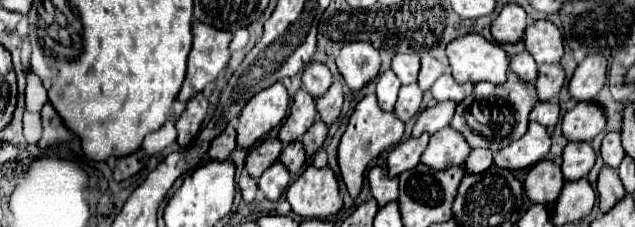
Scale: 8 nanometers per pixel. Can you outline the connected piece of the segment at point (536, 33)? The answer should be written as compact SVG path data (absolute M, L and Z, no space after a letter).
M536 21L526 27L524 45L538 65L558 63L564 55L562 33L552 21Z

